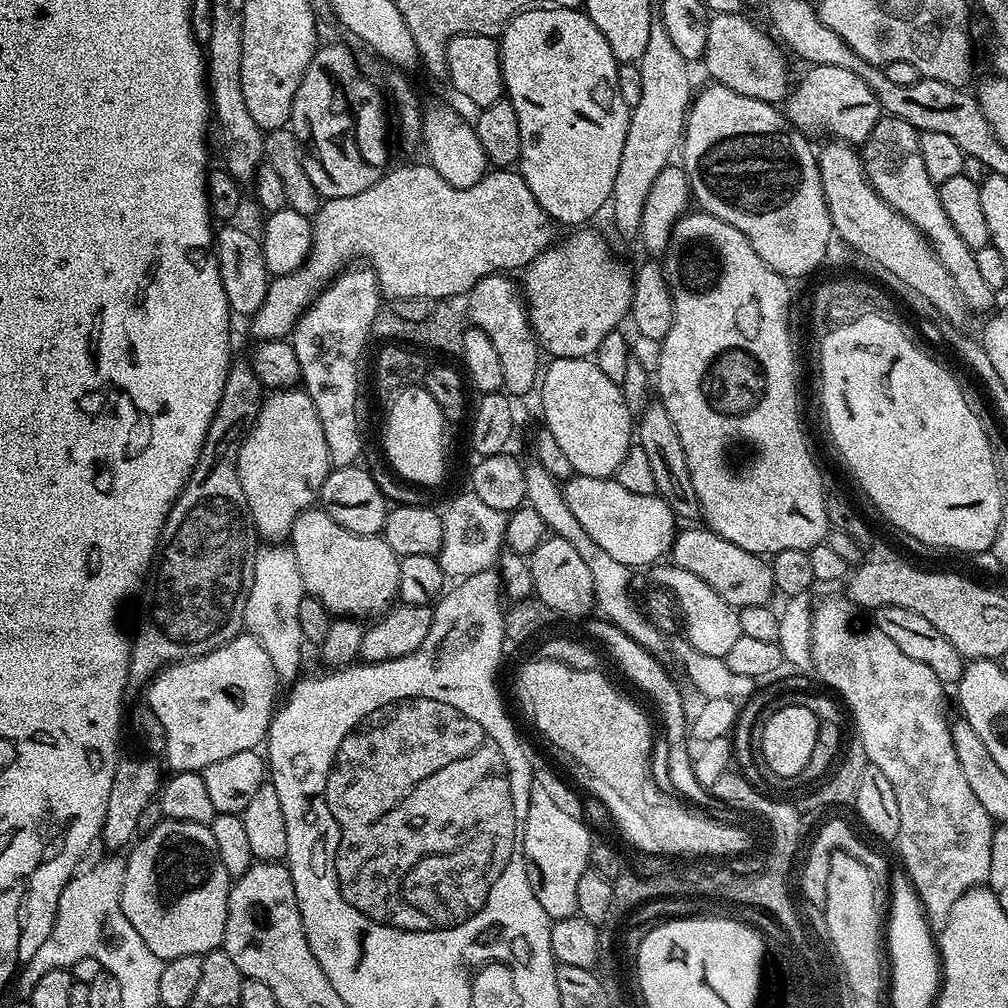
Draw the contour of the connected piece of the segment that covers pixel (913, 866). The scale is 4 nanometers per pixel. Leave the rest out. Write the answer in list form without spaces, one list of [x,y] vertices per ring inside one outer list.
[[[832,596],[821,604],[819,601],[812,609],[812,668],[833,688],[831,691],[846,708],[848,703],[856,732],[860,735],[858,744],[864,748],[867,763],[878,766],[878,770],[886,774],[890,786],[894,786],[900,819],[895,843],[900,844],[900,856],[904,859],[902,868],[920,895],[929,925],[939,930],[947,922],[954,902],[971,888],[981,887],[987,881],[994,821],[986,810],[982,810],[978,798],[974,798],[962,775],[962,766],[958,766],[950,720],[944,717],[945,684],[930,666],[922,666],[922,662],[914,662],[914,658],[902,654],[875,624],[866,620],[864,624],[856,605],[840,596]]]

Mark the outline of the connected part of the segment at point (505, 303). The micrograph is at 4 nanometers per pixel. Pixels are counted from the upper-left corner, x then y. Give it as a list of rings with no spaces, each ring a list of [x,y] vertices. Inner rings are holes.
[[[508,274],[487,276],[474,282],[472,289],[466,293],[468,300],[468,316],[471,327],[482,330],[486,338],[494,346],[502,362],[503,391],[509,397],[524,396],[528,391],[535,389],[538,377],[542,372],[542,349],[536,343],[536,336],[532,333],[532,324],[528,321],[528,306],[524,303],[522,288],[519,283],[512,281]]]

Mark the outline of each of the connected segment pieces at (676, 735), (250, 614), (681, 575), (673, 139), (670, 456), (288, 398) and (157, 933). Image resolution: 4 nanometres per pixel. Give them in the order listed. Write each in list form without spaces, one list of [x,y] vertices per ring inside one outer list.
[[[605,618],[598,620],[589,619],[588,632],[597,640],[595,643],[601,649],[612,655],[614,663],[620,667],[620,672],[637,688],[640,692],[645,692],[652,699],[652,704],[656,707],[656,712],[660,715],[660,724],[664,727],[664,744],[668,747],[668,757],[664,764],[668,767],[668,780],[672,783],[671,791],[675,793],[681,801],[695,806],[700,810],[712,810],[708,808],[717,807],[718,801],[711,791],[698,778],[694,778],[694,766],[692,765],[693,749],[688,749],[688,740],[690,741],[690,712],[684,705],[684,696],[680,693],[680,688],[676,685],[676,680],[670,673],[664,669],[663,659],[659,655],[652,655],[633,638],[624,634],[618,626],[614,625]]]
[[[268,546],[265,552],[255,553],[252,561],[252,585],[244,611],[244,628],[247,635],[259,642],[262,650],[266,650],[274,665],[276,679],[280,682],[292,682],[301,675],[300,663],[304,660],[306,641],[302,634],[302,622],[298,622],[298,606],[302,606],[305,595],[302,574],[298,574],[298,562],[291,547]]]
[[[660,562],[651,572],[652,580],[656,583],[653,585],[671,592],[673,600],[676,601],[679,615],[682,617],[682,628],[684,624],[685,630],[688,631],[687,643],[690,647],[702,654],[724,657],[740,637],[737,609],[730,607],[718,594],[714,594],[714,590],[710,590],[710,586],[702,582],[702,578],[690,574],[690,570],[682,570],[677,564]]]
[[[659,18],[650,22],[650,38],[646,50],[638,61],[642,74],[642,94],[638,106],[630,109],[626,146],[622,146],[622,162],[618,162],[618,178],[614,178],[614,190],[610,201],[612,216],[624,236],[635,237],[642,222],[642,206],[646,194],[654,184],[654,178],[673,159],[672,151],[679,149],[684,135],[688,109],[694,99],[692,76],[688,73],[690,61],[674,47]]]
[[[649,399],[638,412],[638,419],[634,424],[634,440],[642,446],[642,450],[646,450],[646,458],[654,473],[656,495],[667,502],[672,513],[681,521],[695,521],[692,519],[700,516],[698,494],[694,494],[694,482],[690,482],[686,454],[682,450],[682,442],[678,442],[678,430],[674,430],[674,422],[670,422],[670,414],[666,414],[666,406],[659,399]]]
[[[300,386],[269,391],[258,418],[240,443],[236,463],[255,535],[265,536],[268,542],[283,541],[280,539],[291,533],[298,514],[319,501],[322,482],[326,482],[329,471],[326,434],[322,434],[318,410],[314,410],[307,391]]]
[[[163,819],[160,825],[155,826],[154,830],[141,835],[131,845],[130,851],[132,853],[127,853],[124,865],[124,881],[120,891],[120,901],[122,902],[122,914],[126,914],[126,922],[130,922],[130,926],[134,926],[134,930],[138,930],[142,942],[146,942],[146,946],[150,946],[150,950],[154,950],[154,954],[158,954],[158,958],[165,962],[174,958],[182,958],[182,954],[194,954],[195,956],[204,957],[208,952],[221,947],[224,943],[224,931],[226,930],[230,877],[226,866],[222,866],[222,858],[218,858],[218,846],[214,843],[214,834],[211,827],[198,822],[178,822],[177,820]]]

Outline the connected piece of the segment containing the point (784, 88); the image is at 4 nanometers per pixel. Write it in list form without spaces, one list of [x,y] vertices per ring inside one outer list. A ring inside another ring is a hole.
[[[743,11],[718,12],[709,19],[702,67],[717,84],[740,92],[743,96],[779,105],[790,91],[785,53],[767,31],[764,33],[750,17],[744,15]]]

